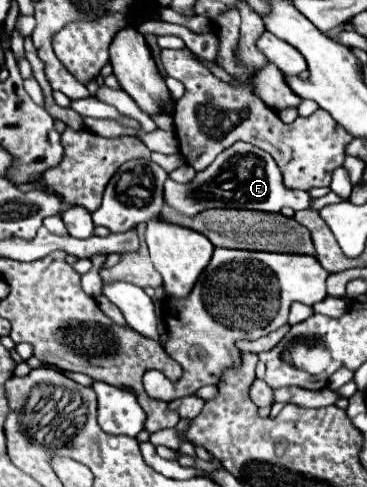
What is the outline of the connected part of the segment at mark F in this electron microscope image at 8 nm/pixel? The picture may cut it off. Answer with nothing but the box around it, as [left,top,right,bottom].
[164,143,310,215]

